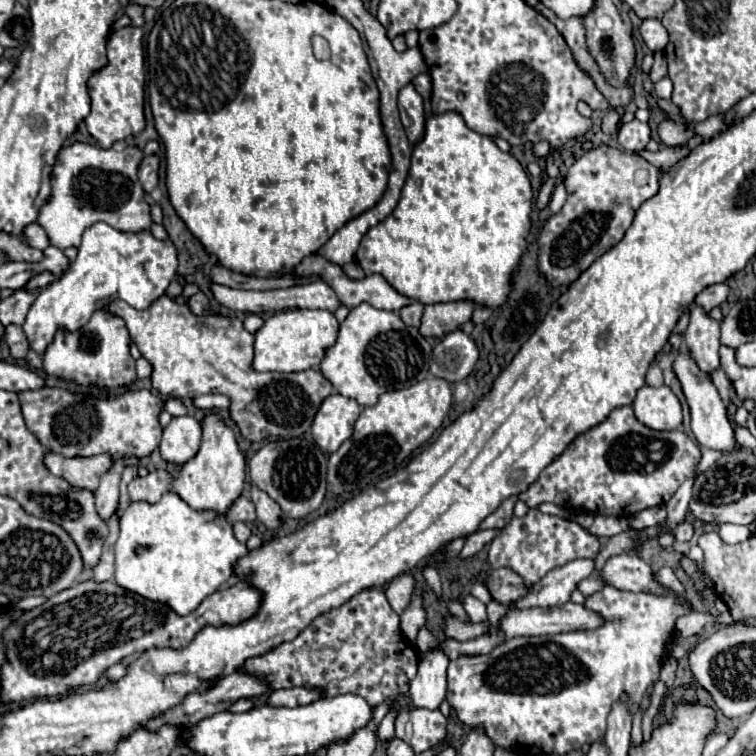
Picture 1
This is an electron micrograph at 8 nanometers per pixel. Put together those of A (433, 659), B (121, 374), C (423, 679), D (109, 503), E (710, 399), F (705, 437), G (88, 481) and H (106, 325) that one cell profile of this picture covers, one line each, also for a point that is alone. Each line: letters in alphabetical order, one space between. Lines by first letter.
A C
B H
D
E F
G

